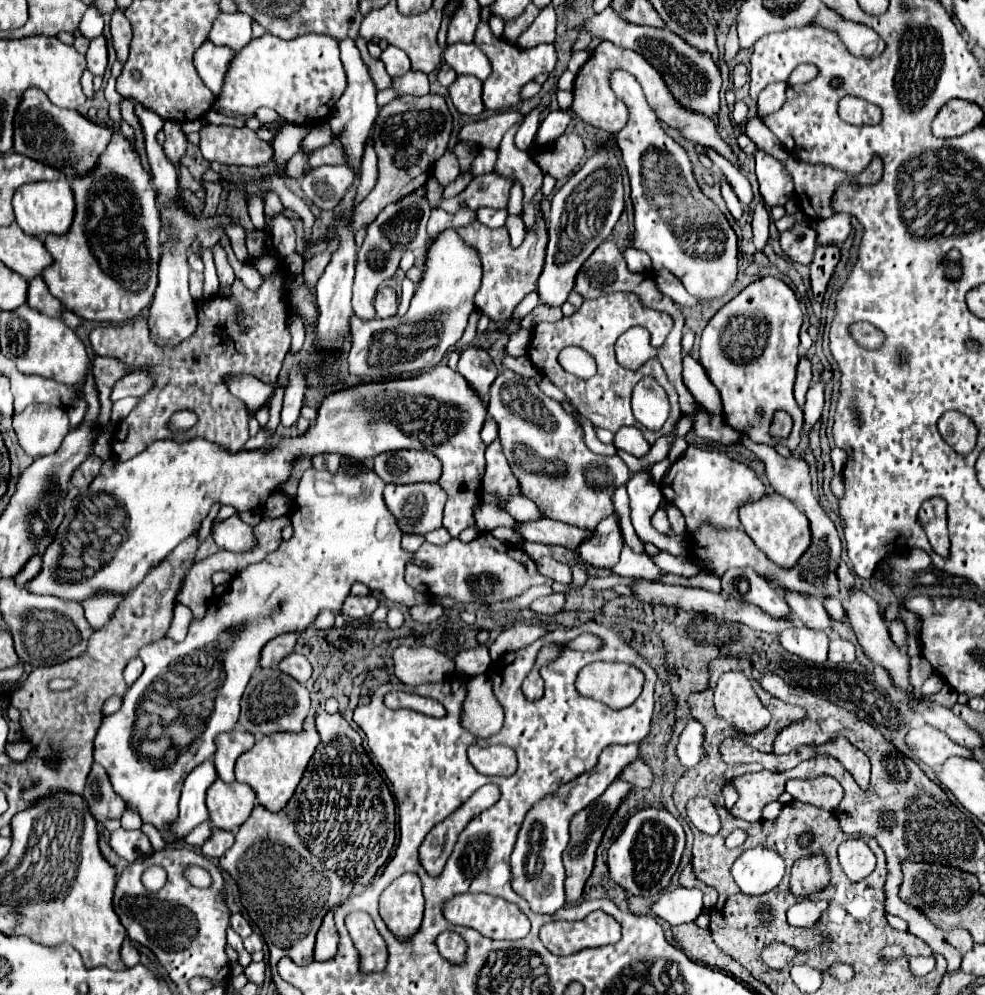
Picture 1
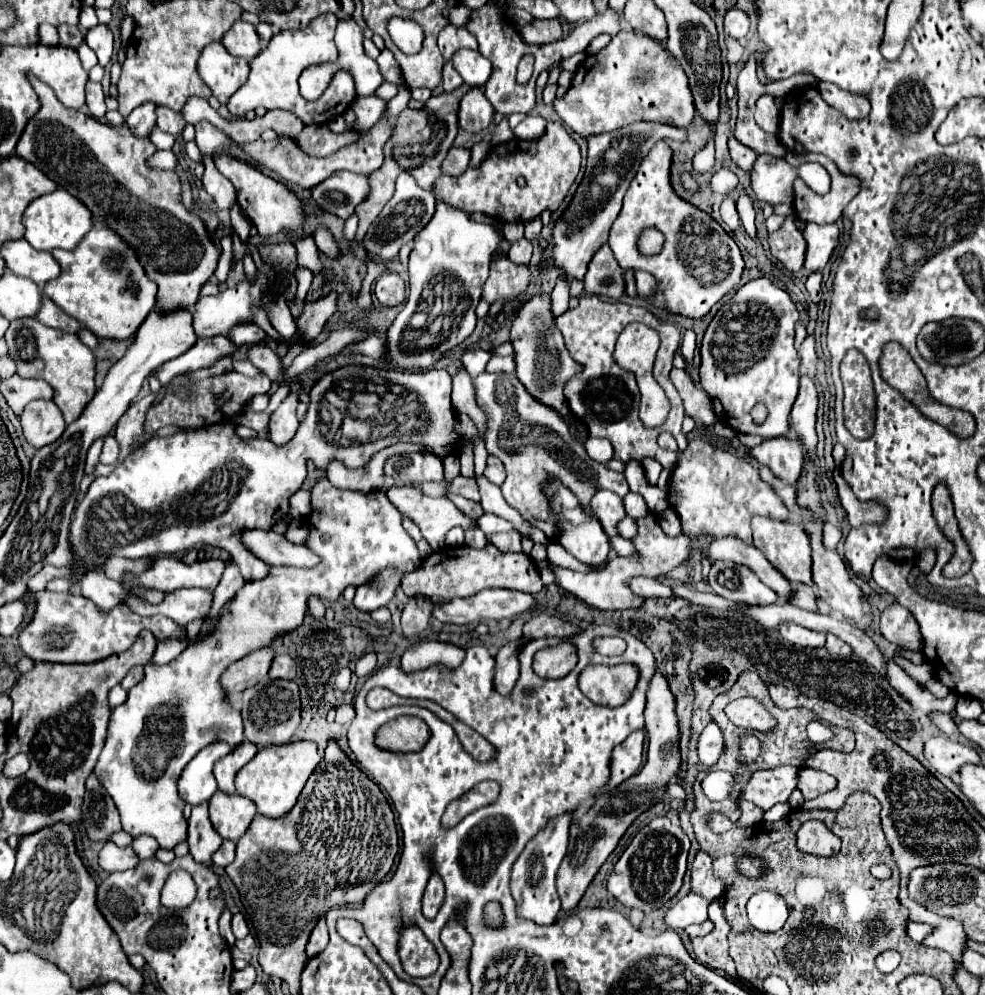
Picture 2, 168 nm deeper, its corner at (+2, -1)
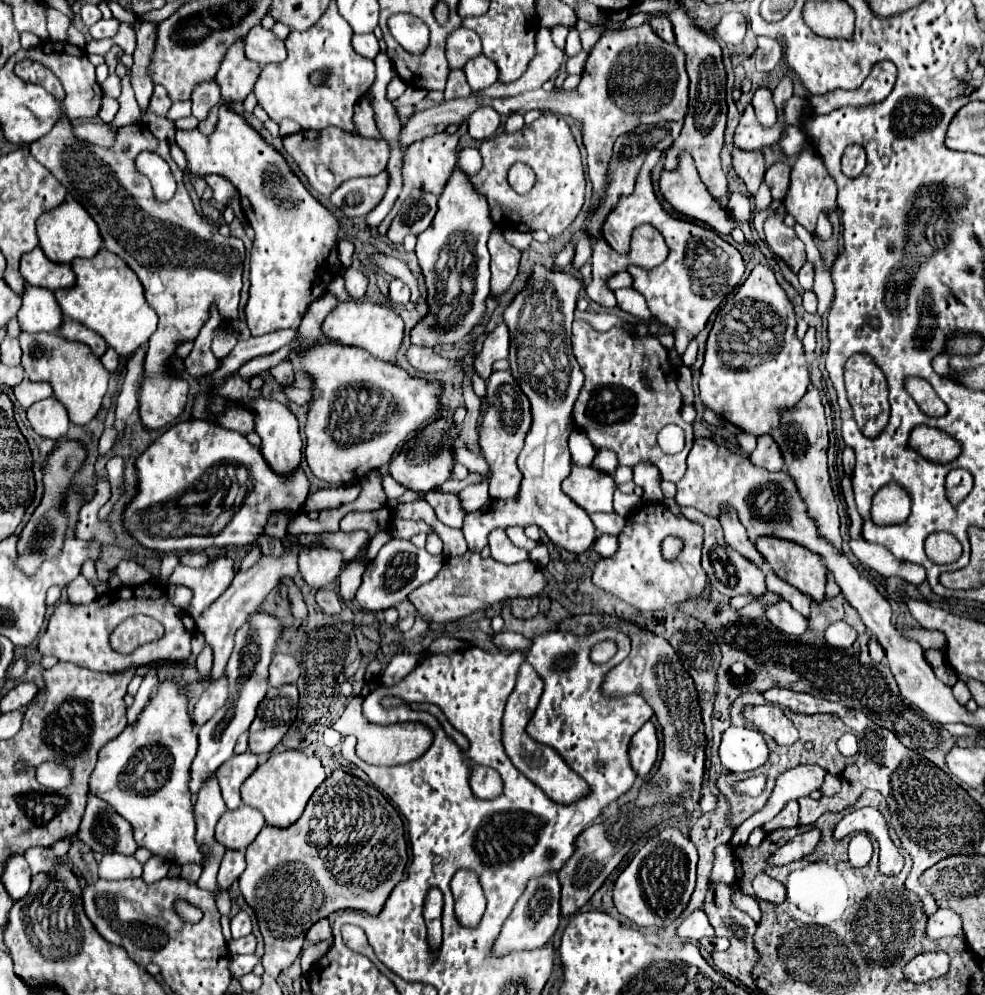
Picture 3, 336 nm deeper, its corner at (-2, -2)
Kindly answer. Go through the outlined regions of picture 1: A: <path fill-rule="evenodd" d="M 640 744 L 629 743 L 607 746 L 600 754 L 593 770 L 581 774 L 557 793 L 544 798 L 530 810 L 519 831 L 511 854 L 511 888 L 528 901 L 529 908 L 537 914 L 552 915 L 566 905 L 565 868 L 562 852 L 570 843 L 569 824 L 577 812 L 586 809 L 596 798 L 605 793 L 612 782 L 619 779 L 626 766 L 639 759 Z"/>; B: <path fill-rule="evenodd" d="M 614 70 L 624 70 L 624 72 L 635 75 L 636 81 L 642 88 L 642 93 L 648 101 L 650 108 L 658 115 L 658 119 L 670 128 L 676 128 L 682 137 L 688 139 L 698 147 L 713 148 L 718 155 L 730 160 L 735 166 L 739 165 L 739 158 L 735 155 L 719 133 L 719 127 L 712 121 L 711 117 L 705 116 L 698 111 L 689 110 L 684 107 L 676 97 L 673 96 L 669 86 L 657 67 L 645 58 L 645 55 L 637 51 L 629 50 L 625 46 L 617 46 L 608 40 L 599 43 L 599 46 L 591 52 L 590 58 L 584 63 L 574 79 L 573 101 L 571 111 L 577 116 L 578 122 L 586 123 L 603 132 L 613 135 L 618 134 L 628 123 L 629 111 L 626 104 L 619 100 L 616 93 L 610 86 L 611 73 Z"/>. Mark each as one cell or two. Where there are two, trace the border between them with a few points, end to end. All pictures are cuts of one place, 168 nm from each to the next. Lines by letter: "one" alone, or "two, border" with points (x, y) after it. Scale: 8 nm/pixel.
A: one
B: one

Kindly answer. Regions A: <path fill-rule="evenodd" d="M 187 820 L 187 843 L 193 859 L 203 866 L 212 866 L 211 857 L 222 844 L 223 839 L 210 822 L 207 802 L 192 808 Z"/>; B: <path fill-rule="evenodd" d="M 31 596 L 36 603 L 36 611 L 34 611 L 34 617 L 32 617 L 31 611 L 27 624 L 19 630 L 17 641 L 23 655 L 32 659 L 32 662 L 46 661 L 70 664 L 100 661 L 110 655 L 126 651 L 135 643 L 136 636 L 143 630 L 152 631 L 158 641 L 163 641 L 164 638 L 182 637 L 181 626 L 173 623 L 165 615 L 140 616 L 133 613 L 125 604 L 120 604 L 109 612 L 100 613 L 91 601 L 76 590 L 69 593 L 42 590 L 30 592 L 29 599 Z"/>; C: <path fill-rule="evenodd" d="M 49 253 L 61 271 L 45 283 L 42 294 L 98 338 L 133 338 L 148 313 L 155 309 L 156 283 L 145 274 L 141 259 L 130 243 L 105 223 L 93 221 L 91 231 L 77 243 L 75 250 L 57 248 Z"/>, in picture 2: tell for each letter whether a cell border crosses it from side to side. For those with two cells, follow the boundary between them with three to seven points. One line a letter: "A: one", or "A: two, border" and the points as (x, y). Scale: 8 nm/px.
A: one
B: one
C: one

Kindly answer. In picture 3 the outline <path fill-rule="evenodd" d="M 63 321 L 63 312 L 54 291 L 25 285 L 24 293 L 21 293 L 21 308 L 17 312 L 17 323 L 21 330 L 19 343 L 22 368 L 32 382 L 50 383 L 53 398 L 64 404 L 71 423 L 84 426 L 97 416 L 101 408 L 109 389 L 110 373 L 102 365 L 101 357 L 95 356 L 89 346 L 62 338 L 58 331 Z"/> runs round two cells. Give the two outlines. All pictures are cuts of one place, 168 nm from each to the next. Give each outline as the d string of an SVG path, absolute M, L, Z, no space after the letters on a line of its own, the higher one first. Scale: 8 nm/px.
M25 285L24 293L21 293L21 308L17 312L17 323L21 332L57 333L63 321L63 312L54 291Z
M39 332L19 335L21 365L26 377L32 382L45 381L53 389L53 398L64 404L68 417L74 425L88 425L97 416L102 400L109 389L110 373L102 365L101 357L95 356L89 346L80 342L69 342L57 333Z

